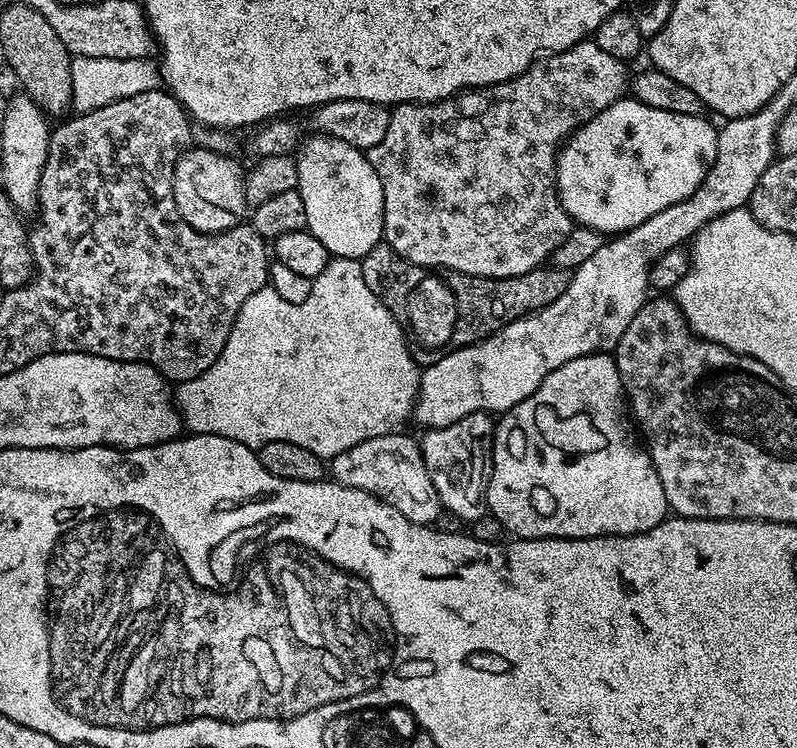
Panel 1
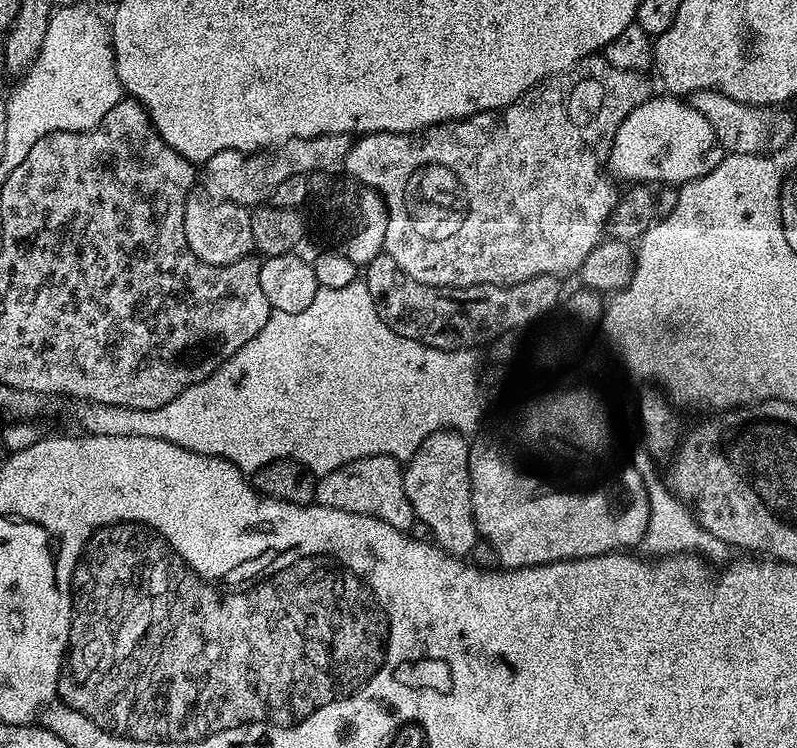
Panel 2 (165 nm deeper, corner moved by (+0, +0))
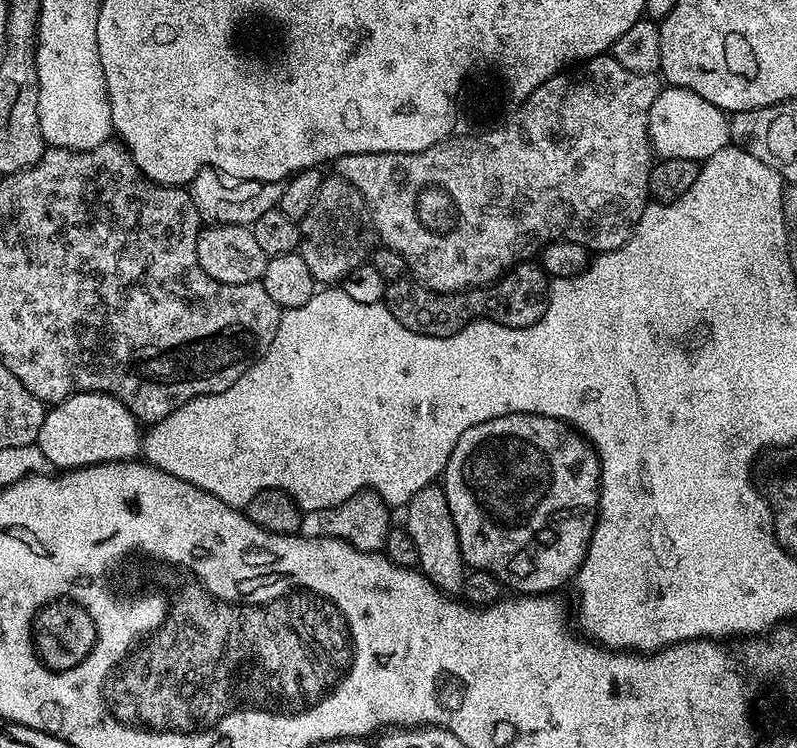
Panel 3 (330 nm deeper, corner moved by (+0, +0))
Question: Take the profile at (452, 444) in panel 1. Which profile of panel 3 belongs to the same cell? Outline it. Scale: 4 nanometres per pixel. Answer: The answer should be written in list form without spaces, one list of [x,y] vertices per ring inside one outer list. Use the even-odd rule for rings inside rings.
[[[429,486],[418,490],[418,494],[414,494],[414,498],[406,506],[406,512],[408,512],[406,530],[414,542],[419,571],[423,572],[424,577],[441,592],[459,593],[464,587],[466,565],[460,553],[456,527],[443,487]]]

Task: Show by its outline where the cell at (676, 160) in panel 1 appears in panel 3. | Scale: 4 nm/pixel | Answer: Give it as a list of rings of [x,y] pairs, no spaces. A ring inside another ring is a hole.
[[[661,87],[654,106],[650,106],[648,115],[648,142],[652,151],[660,160],[709,160],[718,150],[729,147],[729,117],[718,106],[706,102],[694,90],[686,88]]]

